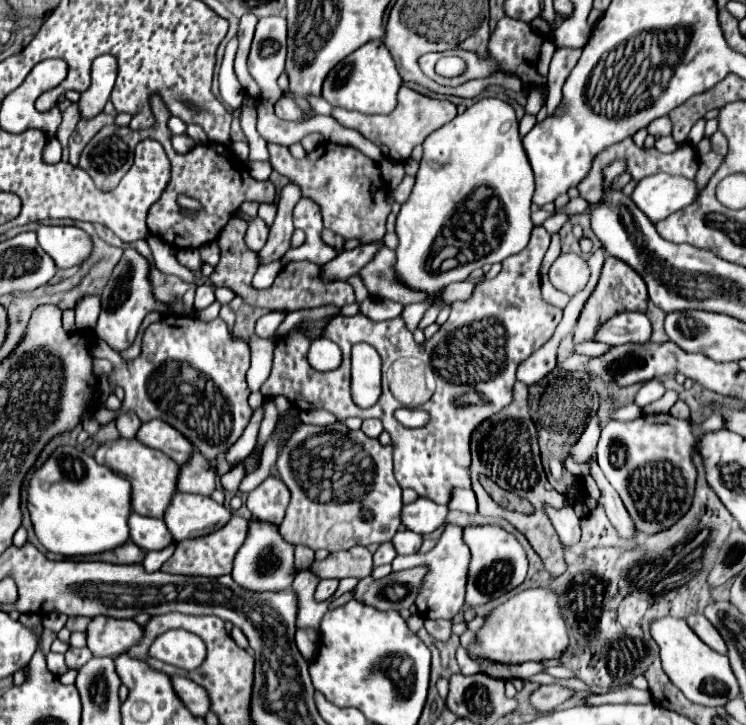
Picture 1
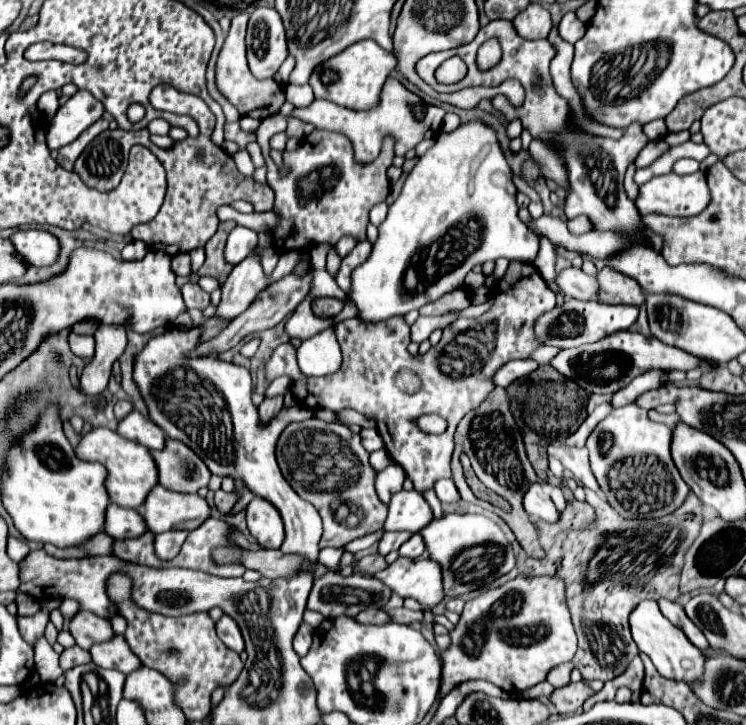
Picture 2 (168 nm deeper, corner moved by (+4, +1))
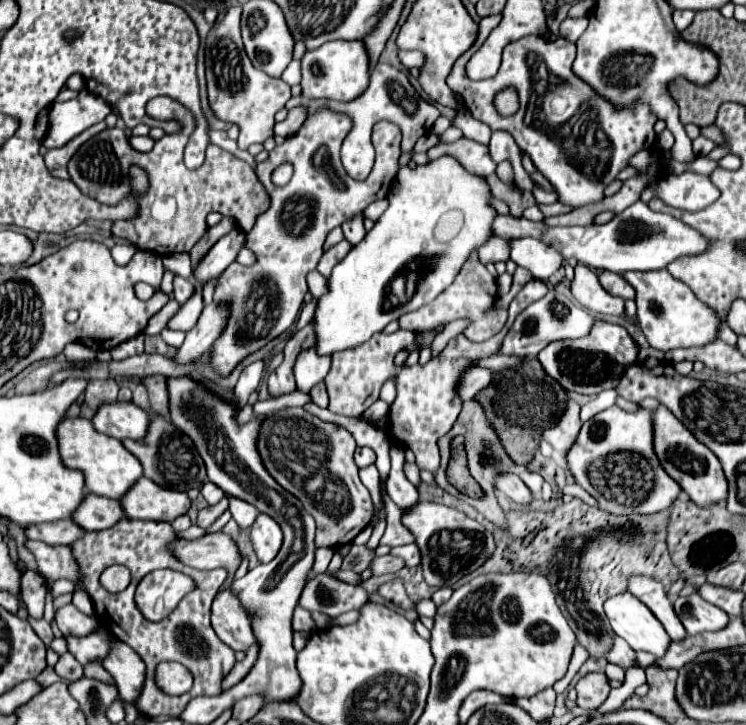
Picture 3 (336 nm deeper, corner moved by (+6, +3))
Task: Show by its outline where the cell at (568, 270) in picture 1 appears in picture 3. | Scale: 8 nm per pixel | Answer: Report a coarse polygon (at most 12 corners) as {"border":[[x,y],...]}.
{"border":[[582,263],[574,267],[572,295],[594,315],[622,317],[618,299]]}

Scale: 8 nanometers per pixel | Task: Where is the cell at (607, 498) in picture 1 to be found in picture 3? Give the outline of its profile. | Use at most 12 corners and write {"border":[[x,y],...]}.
{"border":[[570,399],[560,423],[544,441],[562,457],[582,429],[580,405]]}

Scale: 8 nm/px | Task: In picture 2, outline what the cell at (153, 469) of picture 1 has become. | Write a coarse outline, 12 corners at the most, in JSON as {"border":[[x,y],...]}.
{"border":[[106,427],[84,433],[78,459],[108,471],[110,503],[140,509],[158,471],[144,445]]}

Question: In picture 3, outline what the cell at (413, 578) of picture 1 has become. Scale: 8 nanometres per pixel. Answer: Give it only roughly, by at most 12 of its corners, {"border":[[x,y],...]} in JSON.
{"border":[[330,573],[310,577],[300,607],[338,617],[370,593]]}

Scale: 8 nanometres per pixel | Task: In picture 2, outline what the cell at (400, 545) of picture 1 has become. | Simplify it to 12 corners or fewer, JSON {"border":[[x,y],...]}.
{"border":[[416,533],[400,547],[400,557],[418,559],[424,541]]}

